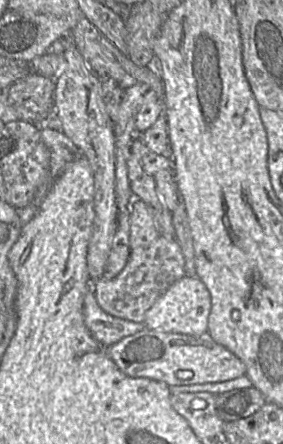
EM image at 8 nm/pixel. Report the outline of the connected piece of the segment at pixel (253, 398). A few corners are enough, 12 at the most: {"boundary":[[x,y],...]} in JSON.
{"boundary":[[253,386],[215,397],[224,422],[246,418],[266,402]]}

